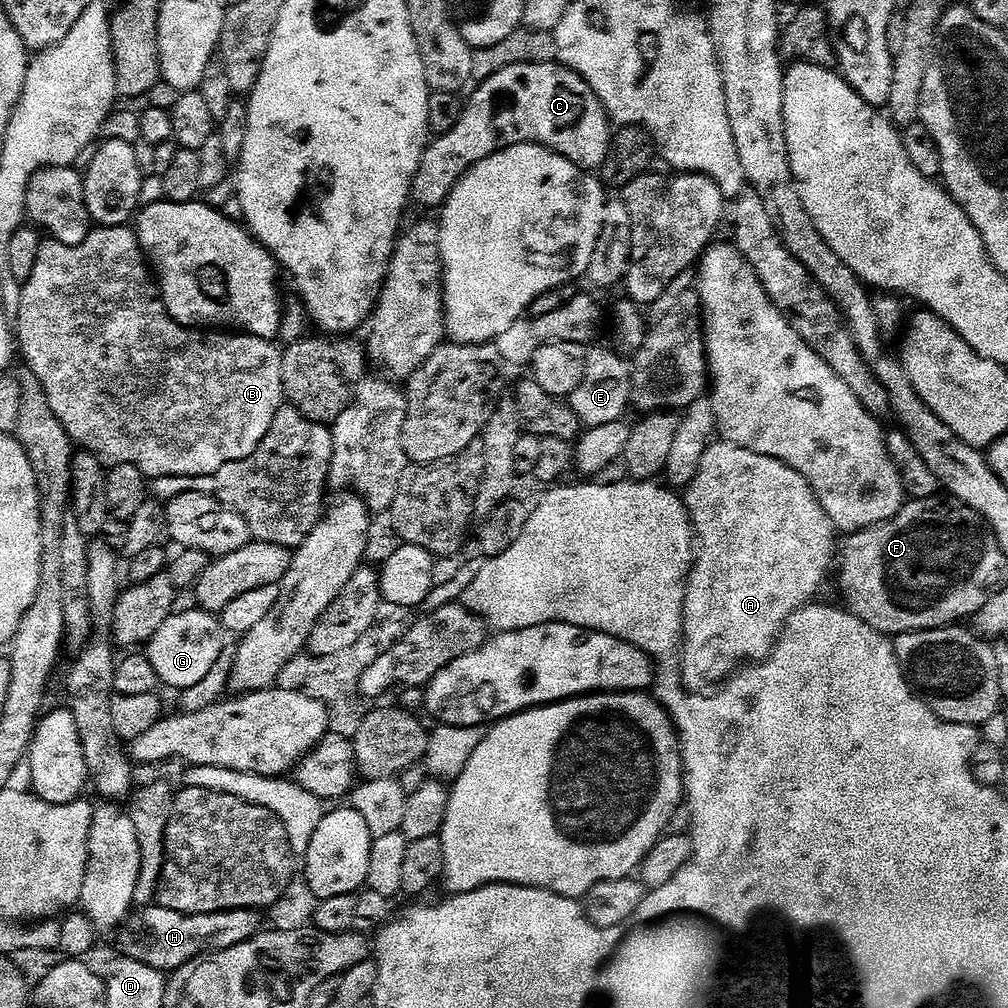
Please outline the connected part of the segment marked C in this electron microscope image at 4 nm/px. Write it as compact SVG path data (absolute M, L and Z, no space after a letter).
M559 62L550 64L519 64L510 66L489 80L483 81L480 88L464 104L464 112L458 118L458 126L446 134L435 137L424 149L420 168L412 179L411 199L424 208L439 209L447 200L454 186L475 164L490 158L496 152L515 144L543 144L559 156L566 157L585 170L598 170L606 162L608 146L612 143L613 129L608 128L610 117L600 104L600 99L592 92L592 87Z

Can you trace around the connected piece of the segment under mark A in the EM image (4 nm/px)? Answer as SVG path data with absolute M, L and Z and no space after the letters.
M713 442L702 454L698 474L694 474L686 489L686 511L698 541L698 555L684 589L680 669L688 676L688 688L693 689L703 686L704 680L715 680L719 685L724 672L737 671L736 660L744 660L744 656L764 656L764 648L772 650L768 640L772 640L772 632L780 628L780 620L784 620L800 600L816 596L823 586L828 567L834 564L832 547L838 532L816 492L798 470L727 442Z

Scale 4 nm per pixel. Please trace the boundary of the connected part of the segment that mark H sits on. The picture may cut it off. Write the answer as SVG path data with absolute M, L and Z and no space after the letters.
M153 906L136 914L129 915L118 928L119 955L156 968L161 974L171 974L197 956L230 950L230 946L238 946L262 931L261 913L255 908L228 908L225 912L179 912Z

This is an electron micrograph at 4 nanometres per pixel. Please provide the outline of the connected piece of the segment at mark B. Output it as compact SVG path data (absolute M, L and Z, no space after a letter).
M96 226L78 246L66 246L51 238L45 239L37 250L33 273L20 288L20 305L14 314L14 340L18 352L24 355L27 371L33 372L50 402L50 410L62 422L73 445L96 456L98 463L108 468L129 464L146 478L157 476L215 476L222 466L238 462L254 454L256 447L266 436L276 411L285 403L284 368L280 364L281 349L271 340L263 340L247 334L225 334L223 331L196 332L195 327L185 326L164 309L157 281L146 263L140 239L131 227L106 228Z

